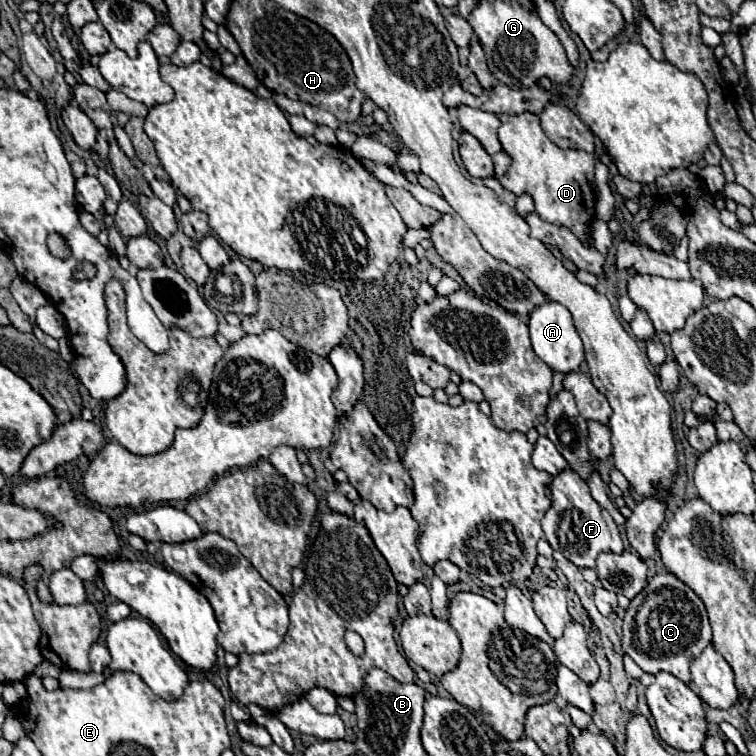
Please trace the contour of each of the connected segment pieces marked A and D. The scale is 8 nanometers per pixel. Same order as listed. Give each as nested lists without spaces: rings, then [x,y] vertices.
[[[547,300],[545,304],[537,306],[531,314],[529,314],[529,332],[531,332],[531,344],[535,354],[551,368],[551,370],[559,370],[559,372],[573,372],[579,368],[579,364],[585,360],[583,356],[583,342],[573,326],[571,314],[565,306],[561,306],[559,302],[551,302]]]
[[[531,112],[501,114],[499,116],[499,142],[503,150],[513,158],[509,172],[501,178],[501,184],[513,194],[529,192],[535,200],[535,212],[551,224],[567,226],[591,246],[591,220],[595,216],[595,192],[589,184],[597,158],[581,150],[561,150],[541,130],[539,116]]]

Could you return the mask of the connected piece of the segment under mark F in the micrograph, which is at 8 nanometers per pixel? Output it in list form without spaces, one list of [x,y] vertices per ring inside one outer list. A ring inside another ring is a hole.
[[[565,468],[557,476],[553,476],[551,508],[547,510],[541,524],[543,524],[545,540],[551,544],[551,548],[561,552],[577,568],[595,568],[595,558],[601,550],[609,550],[617,554],[621,554],[623,550],[621,532],[613,522],[611,514],[593,500],[587,482],[571,468]],[[559,528],[563,530],[559,532]]]

